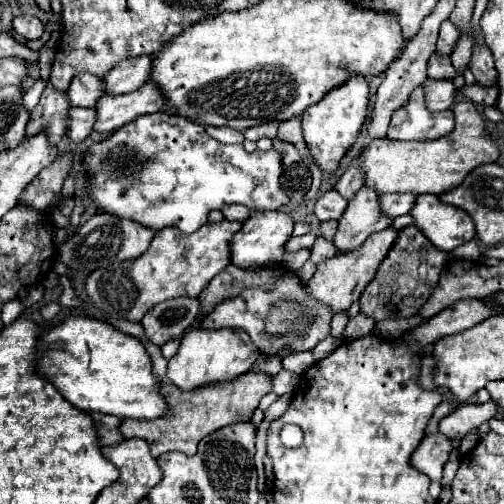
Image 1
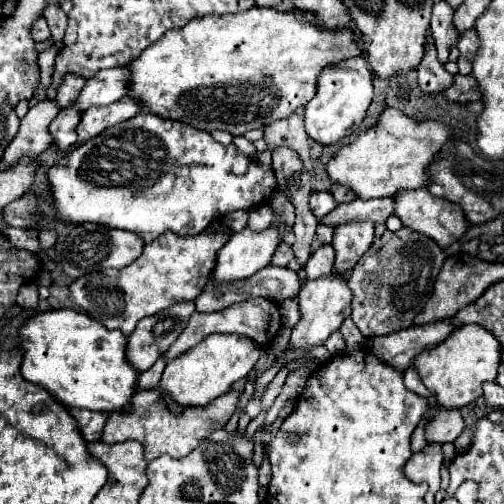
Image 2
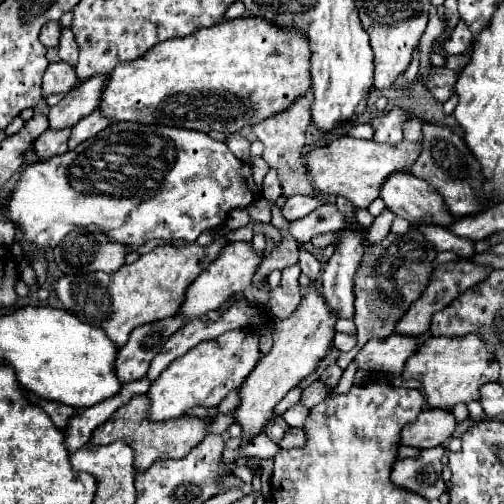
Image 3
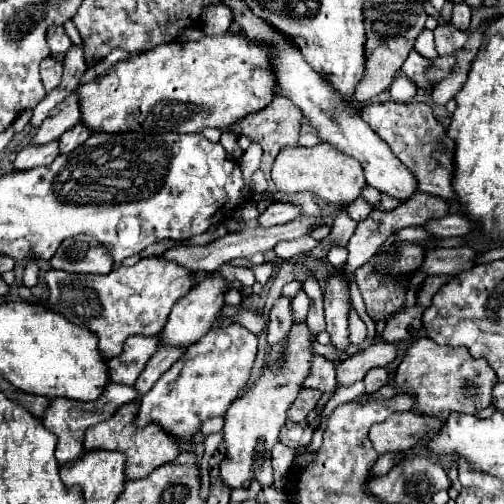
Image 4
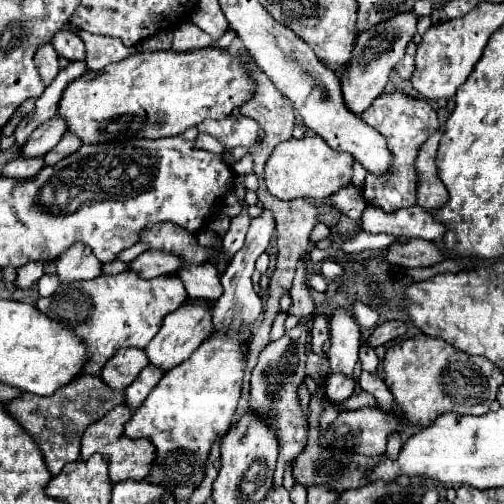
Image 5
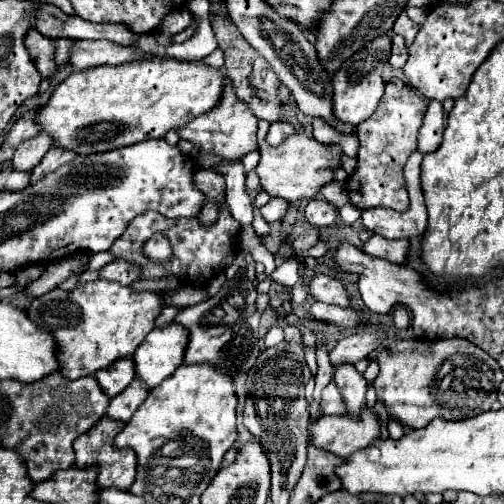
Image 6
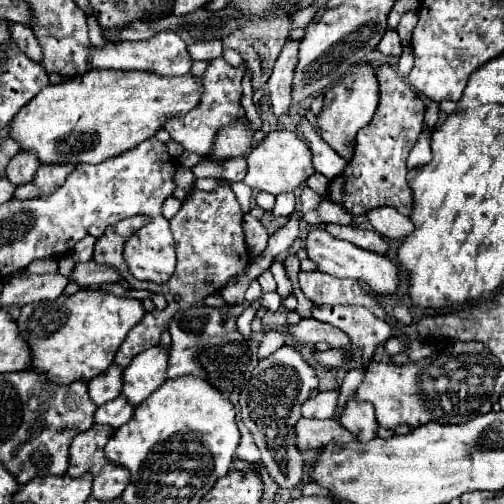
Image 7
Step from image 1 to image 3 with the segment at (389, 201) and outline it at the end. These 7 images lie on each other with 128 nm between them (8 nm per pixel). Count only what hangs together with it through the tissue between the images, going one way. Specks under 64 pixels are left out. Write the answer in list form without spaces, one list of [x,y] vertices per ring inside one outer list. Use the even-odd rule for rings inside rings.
[[[322,204],[312,214],[290,222],[288,230],[298,244],[310,242],[314,236],[324,232],[338,232],[344,228],[344,216],[338,212],[336,204]]]

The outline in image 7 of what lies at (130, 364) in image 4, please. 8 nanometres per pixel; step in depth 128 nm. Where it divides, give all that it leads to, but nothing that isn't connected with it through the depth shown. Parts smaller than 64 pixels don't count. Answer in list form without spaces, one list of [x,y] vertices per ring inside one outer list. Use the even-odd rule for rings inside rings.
[[[112,364],[100,376],[88,380],[90,400],[96,406],[102,406],[102,404],[118,398],[120,396],[120,376],[122,376],[122,368],[116,368],[116,364]]]

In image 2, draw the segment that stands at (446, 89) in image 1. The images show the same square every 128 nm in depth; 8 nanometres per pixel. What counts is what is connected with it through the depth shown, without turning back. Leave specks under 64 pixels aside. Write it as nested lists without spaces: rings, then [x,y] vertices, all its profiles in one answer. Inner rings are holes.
[[[434,40],[426,42],[426,54],[418,66],[418,84],[424,92],[434,94],[434,92],[442,92],[442,88],[446,88],[452,82],[452,74],[448,74],[442,64],[438,62],[436,56],[436,46]]]

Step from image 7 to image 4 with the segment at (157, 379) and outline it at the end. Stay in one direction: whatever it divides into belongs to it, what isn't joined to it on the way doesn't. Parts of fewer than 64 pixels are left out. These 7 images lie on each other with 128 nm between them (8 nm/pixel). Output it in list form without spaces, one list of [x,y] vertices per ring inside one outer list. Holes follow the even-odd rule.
[[[210,274],[210,278],[206,278],[204,282],[200,282],[198,286],[194,286],[184,298],[180,298],[172,312],[170,318],[164,326],[164,330],[160,332],[160,342],[158,346],[168,346],[168,348],[190,348],[192,344],[196,344],[202,336],[206,336],[212,330],[212,324],[216,320],[216,314],[220,312],[220,308],[224,306],[224,292],[230,286],[218,276],[218,274]]]

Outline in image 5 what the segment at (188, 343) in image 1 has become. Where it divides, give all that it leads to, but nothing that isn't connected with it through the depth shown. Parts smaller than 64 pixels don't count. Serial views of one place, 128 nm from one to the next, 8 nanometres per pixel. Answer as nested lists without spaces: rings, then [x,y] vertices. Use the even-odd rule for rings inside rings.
[[[202,264],[196,268],[182,268],[178,276],[184,282],[184,288],[190,298],[208,298],[208,300],[220,298],[222,284],[212,264]],[[240,336],[240,340],[216,338],[218,340],[206,340],[184,364],[180,364],[180,368],[168,372],[124,426],[128,438],[148,438],[154,444],[156,454],[148,482],[162,484],[176,502],[188,500],[204,480],[212,444],[222,440],[230,430],[242,392],[246,362],[242,354],[244,336]]]

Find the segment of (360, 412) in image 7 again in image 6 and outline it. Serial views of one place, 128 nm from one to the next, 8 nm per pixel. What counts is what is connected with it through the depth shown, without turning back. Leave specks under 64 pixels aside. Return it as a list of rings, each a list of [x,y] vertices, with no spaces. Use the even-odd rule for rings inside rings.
[[[340,364],[334,372],[334,382],[342,394],[342,400],[346,404],[346,412],[354,418],[360,416],[362,408],[366,408],[366,388],[368,382],[362,374],[356,372],[352,364]]]

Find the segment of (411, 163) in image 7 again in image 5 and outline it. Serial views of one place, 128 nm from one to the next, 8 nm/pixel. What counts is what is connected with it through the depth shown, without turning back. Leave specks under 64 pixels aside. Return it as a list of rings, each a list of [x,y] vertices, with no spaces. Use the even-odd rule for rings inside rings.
[[[368,206],[362,214],[362,228],[372,234],[390,234],[394,238],[422,238],[422,240],[436,240],[440,238],[446,228],[444,224],[436,222],[428,210],[420,206],[384,212],[376,206]]]

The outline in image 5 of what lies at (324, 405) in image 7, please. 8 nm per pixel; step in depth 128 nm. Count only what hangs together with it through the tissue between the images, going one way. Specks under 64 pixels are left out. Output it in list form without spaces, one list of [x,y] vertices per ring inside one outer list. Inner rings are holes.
[[[330,374],[326,380],[326,398],[332,404],[340,404],[352,396],[354,386],[356,386],[356,376]]]

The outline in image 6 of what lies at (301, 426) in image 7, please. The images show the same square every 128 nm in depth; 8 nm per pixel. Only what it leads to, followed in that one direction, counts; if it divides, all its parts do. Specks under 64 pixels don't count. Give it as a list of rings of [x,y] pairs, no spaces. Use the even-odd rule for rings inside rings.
[[[364,408],[360,420],[348,420],[348,416],[322,416],[310,422],[310,442],[340,458],[366,448],[378,436],[380,422],[368,408]]]

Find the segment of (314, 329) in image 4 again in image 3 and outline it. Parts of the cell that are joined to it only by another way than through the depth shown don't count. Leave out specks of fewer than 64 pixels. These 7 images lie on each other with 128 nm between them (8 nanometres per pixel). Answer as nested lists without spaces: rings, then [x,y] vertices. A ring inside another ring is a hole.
[[[300,250],[300,270],[302,274],[306,274],[310,280],[316,280],[320,274],[320,262],[306,250]]]

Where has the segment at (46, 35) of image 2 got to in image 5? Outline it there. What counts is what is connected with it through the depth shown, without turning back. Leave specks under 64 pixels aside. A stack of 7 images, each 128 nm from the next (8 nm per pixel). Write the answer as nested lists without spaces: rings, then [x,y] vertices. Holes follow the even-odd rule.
[[[66,28],[54,34],[52,44],[54,44],[56,52],[68,60],[86,60],[86,46],[84,46],[82,38]]]

